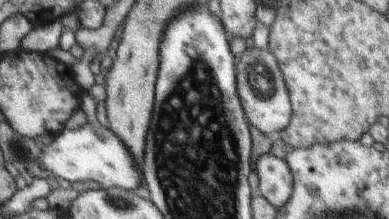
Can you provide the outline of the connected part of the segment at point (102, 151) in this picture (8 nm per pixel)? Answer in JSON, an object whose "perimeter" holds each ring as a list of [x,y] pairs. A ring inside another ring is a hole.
{"perimeter":[[[82,90],[80,109],[85,114],[86,123],[79,129],[64,129],[45,148],[41,165],[48,169],[52,177],[59,176],[69,182],[95,182],[104,189],[120,187],[136,190],[143,182],[143,173],[135,163],[128,145],[110,128],[98,121],[94,100]]]}

